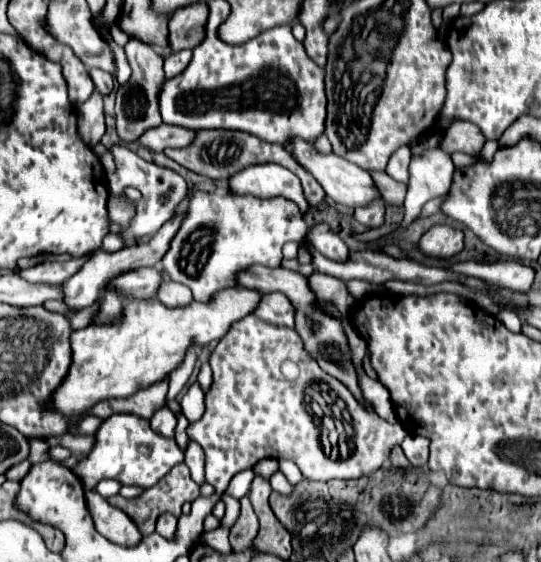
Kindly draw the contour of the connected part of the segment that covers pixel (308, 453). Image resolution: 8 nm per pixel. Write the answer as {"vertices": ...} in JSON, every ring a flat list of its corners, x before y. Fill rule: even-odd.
{"vertices":[[244,316,230,328,230,332,218,342,210,356,210,366,214,372,212,386,206,394,206,412,204,416,188,426,190,440,198,442,206,454,206,482,222,494,230,482,230,478,240,472,252,468,262,458,274,460,292,460,306,480,332,480,332,478,360,478,376,472,388,460,388,454,394,446,398,446,406,438,406,428,402,424,388,424,374,412,364,412,362,406,356,406,356,446,344,460,330,460,320,444,320,430,314,426,310,414,304,410,304,394,306,388,316,382,316,372,320,372,314,358,304,350,302,340,292,328,280,328,262,322,256,316],[284,360,292,360,300,368,300,376,296,380,286,380,280,372,280,364]]}

